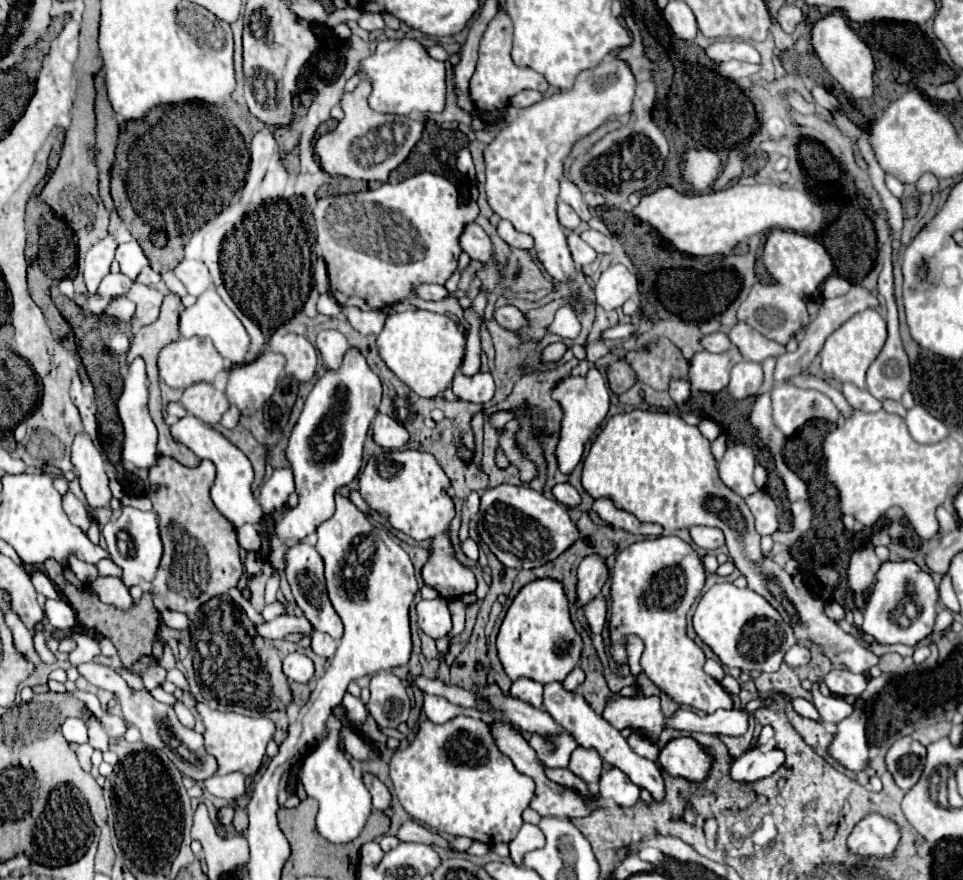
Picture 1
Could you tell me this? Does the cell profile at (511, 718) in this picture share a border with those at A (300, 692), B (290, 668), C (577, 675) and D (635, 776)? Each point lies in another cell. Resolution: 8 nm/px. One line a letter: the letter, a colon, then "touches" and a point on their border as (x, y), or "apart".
A: apart
B: apart
C: apart
D: touches (554, 719)

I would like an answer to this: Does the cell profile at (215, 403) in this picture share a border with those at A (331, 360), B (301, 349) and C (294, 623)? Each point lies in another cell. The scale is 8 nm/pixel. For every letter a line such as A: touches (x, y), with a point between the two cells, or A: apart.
A: apart
B: apart
C: apart

